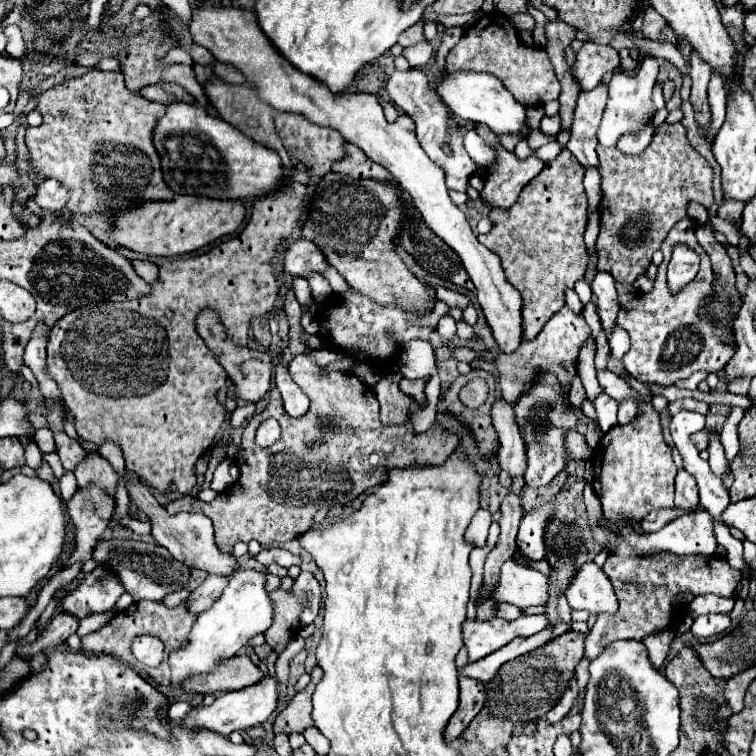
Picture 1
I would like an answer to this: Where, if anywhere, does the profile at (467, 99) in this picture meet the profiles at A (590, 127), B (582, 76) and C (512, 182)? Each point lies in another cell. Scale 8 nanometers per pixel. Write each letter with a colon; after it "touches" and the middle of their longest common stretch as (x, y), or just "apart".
A: apart
B: apart
C: touches (489, 128)

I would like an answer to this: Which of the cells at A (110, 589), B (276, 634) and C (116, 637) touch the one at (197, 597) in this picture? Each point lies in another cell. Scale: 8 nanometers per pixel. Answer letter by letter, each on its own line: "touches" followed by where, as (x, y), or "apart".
A: apart
B: apart
C: touches (189, 609)

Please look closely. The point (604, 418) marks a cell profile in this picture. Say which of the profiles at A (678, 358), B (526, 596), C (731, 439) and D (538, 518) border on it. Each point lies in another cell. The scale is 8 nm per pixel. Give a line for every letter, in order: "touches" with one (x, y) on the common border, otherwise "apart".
A: apart
B: apart
C: apart
D: apart

